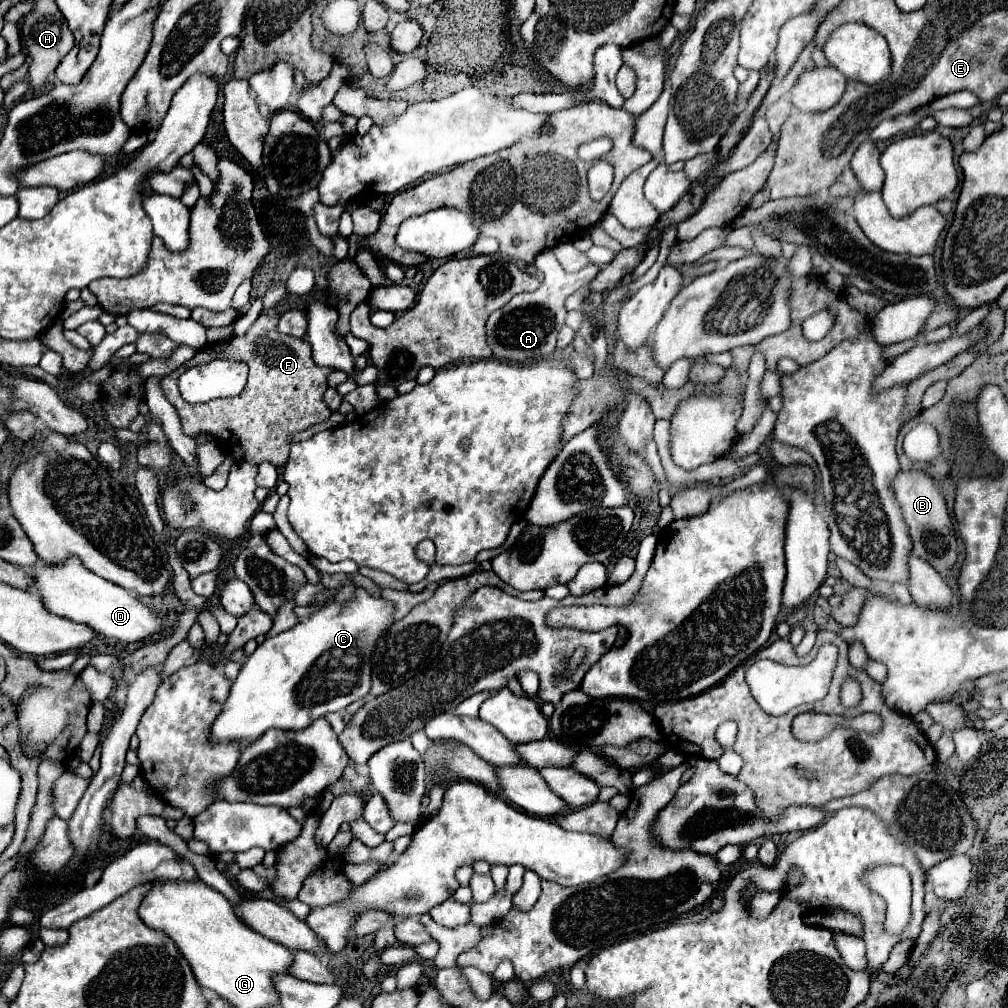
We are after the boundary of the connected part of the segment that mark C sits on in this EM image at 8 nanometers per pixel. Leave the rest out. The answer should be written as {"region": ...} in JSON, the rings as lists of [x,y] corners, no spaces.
{"region":[[[356,587],[354,597],[346,603],[324,603],[308,619],[296,623],[292,629],[266,639],[242,665],[222,713],[212,723],[212,737],[216,741],[258,739],[266,729],[304,729],[326,713],[342,711],[350,703],[370,693],[372,683],[372,653],[378,639],[394,623],[394,605],[382,597],[372,597],[366,589]]]}

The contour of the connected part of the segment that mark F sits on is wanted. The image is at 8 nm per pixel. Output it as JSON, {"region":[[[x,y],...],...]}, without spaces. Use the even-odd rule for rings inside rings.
{"region":[[[288,301],[278,303],[272,309],[266,309],[260,313],[260,317],[254,321],[254,325],[246,331],[242,337],[232,337],[226,343],[216,343],[212,347],[200,349],[188,363],[172,371],[168,377],[160,381],[160,387],[164,389],[164,395],[178,411],[182,429],[186,435],[196,437],[200,433],[212,433],[212,437],[226,445],[224,451],[228,457],[234,459],[234,463],[240,461],[252,461],[254,465],[260,465],[262,461],[272,463],[274,467],[282,467],[288,459],[290,443],[288,435],[308,429],[312,425],[324,423],[330,417],[330,409],[324,403],[324,393],[328,389],[326,377],[330,373],[328,367],[318,367],[312,361],[310,343],[298,337],[282,335],[278,333],[278,317],[290,309]],[[214,359],[234,359],[244,361],[250,367],[248,383],[242,389],[240,395],[230,399],[216,399],[212,403],[196,403],[190,405],[180,397],[178,391],[178,377],[202,363],[210,363]]]}

